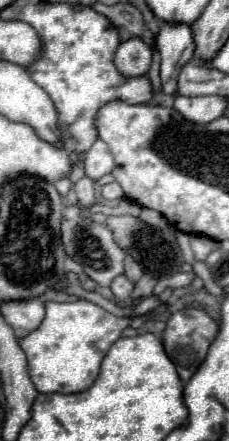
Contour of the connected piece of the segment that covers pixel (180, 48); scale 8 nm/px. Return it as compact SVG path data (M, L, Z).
M162 24L156 36L156 46L162 56L162 64L160 64L162 92L174 94L178 72L186 62L192 60L192 54L194 54L194 40L192 40L190 26Z

